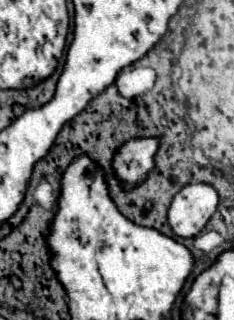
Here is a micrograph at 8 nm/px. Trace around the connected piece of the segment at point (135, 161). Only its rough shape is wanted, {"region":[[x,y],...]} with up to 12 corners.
{"region":[[162,136],[132,138],[112,168],[122,190],[134,190],[156,168]]}

